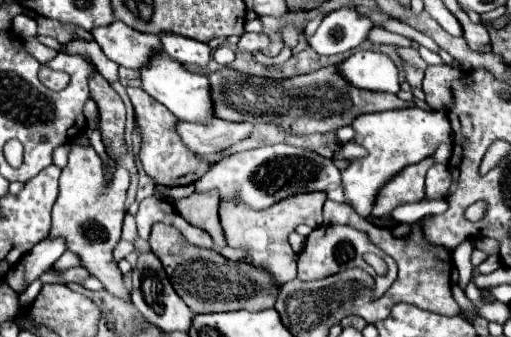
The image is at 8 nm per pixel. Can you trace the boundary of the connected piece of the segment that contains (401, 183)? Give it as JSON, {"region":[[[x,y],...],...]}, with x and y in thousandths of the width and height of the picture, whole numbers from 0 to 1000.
{"region":[[[834,469],[810,493],[795,493],[748,570],[740,576],[740,605],[732,611],[732,641],[763,635],[775,611],[798,605],[810,593],[830,593],[830,528],[838,499],[849,487],[849,469]]]}

